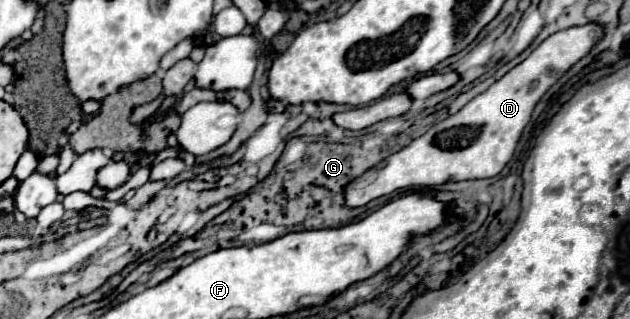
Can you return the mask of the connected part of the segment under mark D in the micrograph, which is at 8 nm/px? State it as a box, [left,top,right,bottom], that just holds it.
[346,22,604,208]

